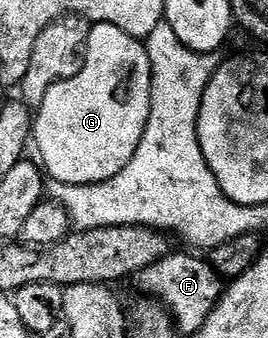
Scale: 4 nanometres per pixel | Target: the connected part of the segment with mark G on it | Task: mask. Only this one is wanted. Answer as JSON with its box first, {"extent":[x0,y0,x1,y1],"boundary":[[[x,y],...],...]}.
{"extent":[33,24,151,185],"boundary":[[[94,24],[81,73],[53,85],[34,116],[33,143],[39,146],[44,172],[56,183],[73,185],[100,183],[121,173],[141,145],[150,104],[151,66],[146,46],[117,25]]]}

